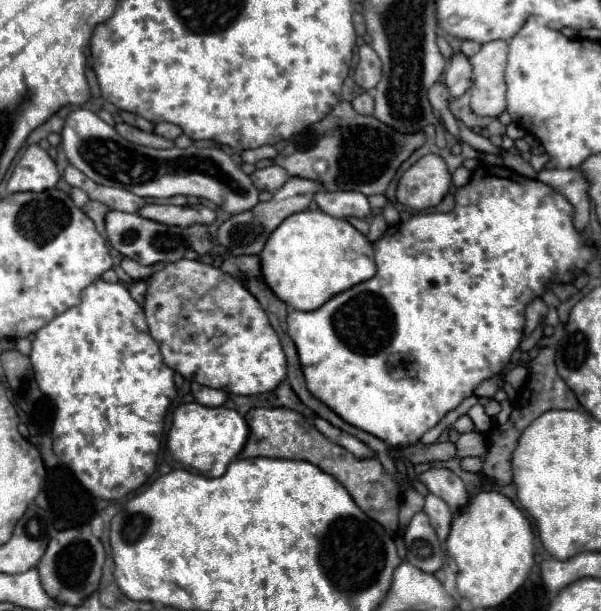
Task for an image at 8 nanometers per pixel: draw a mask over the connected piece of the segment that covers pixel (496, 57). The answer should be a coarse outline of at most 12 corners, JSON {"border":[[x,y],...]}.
{"border":[[492,40],[470,58],[470,108],[506,110],[508,42]]}

